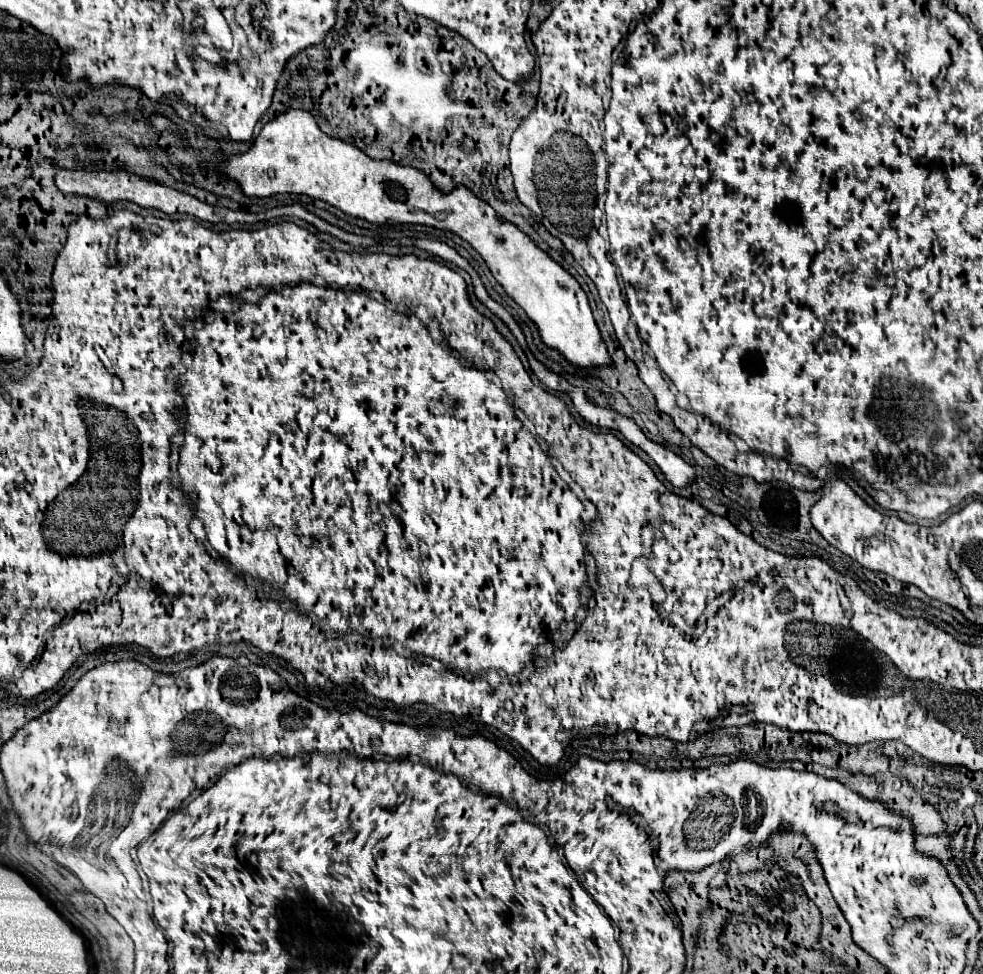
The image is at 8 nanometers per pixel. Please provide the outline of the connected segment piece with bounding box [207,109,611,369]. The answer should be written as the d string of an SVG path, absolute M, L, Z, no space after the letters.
M287 109L265 123L247 153L233 155L221 163L207 163L207 167L221 169L225 177L235 179L247 197L297 193L321 199L369 223L419 223L451 231L477 249L505 293L537 325L547 347L559 351L575 369L611 365L607 345L581 285L523 231L499 217L491 205L477 199L467 187L455 187L443 195L423 171L393 161L375 161L355 145L329 137L317 127L313 115L303 109Z

